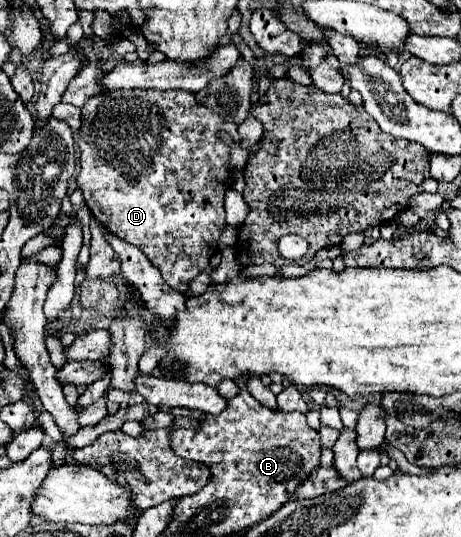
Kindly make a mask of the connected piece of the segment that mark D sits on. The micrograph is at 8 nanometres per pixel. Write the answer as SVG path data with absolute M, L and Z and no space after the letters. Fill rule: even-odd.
M135 88L103 92L91 96L81 110L83 124L77 138L81 150L81 172L77 176L77 184L83 190L85 204L97 222L125 242L137 244L151 264L161 270L163 280L185 294L191 280L209 266L209 258L217 252L217 242L225 228L223 198L225 190L231 188L231 172L229 146L219 134L225 132L231 140L239 140L235 130L237 126L225 122L221 116L215 116L215 112L197 104L195 94L183 90Z

